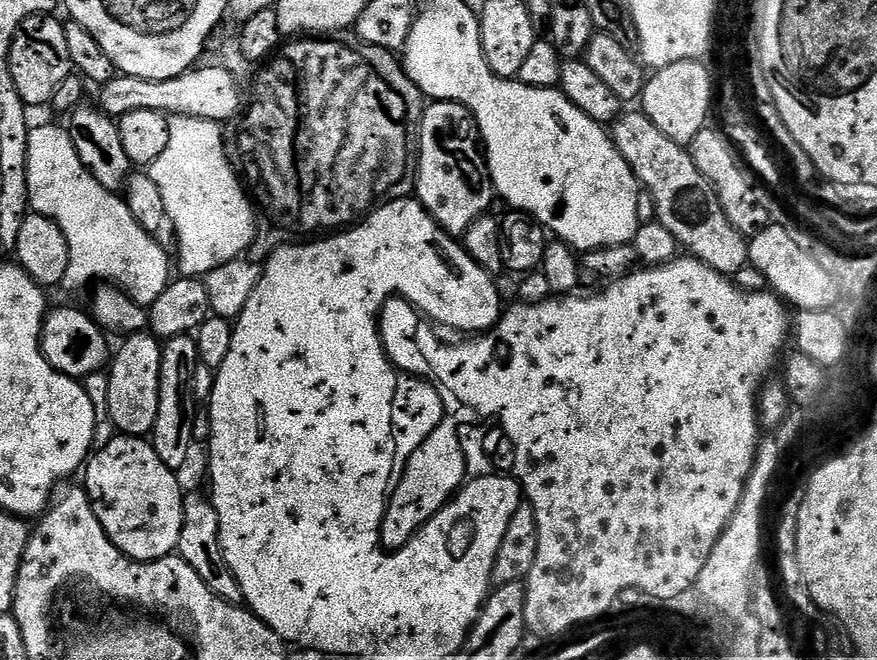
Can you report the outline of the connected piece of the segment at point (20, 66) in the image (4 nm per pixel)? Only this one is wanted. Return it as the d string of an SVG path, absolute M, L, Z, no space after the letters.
M52 14L26 18L26 22L22 22L10 46L8 55L10 74L14 78L14 86L18 86L18 94L22 94L24 103L29 106L47 105L52 99L54 90L58 90L63 80L74 72L72 48L66 46L64 24L56 21L56 18Z

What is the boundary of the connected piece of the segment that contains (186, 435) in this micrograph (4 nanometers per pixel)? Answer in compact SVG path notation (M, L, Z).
M191 335L175 336L172 340L163 341L160 353L162 362L160 363L160 397L158 398L158 418L154 422L150 433L150 443L152 449L162 458L162 462L167 468L180 470L180 467L188 460L188 451L192 448L192 419L196 416L198 401L192 394L192 383L194 382L194 370L200 363L198 346Z

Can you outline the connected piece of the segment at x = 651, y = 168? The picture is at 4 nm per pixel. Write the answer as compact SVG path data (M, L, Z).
M643 111L627 112L616 117L610 135L616 149L622 158L626 158L630 170L640 181L643 191L652 195L655 219L674 234L677 245L683 251L685 248L689 257L700 260L718 274L735 278L738 270L749 263L749 237L730 226L730 218L726 218L726 210L722 210L718 194L698 166L694 166L687 147L666 138L666 134L662 134L662 130L658 130Z

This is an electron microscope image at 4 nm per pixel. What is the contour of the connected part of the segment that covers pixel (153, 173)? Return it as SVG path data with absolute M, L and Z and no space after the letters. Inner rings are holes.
M189 116L171 117L170 138L166 142L166 148L162 150L162 154L158 154L155 162L146 168L148 177L155 182L162 194L167 223L176 227L174 260L175 263L176 260L180 263L179 275L184 278L204 278L208 272L224 263L241 259L256 236L256 216L252 213L254 204L241 177L238 172L236 177L236 172L224 153L224 136L220 133L220 128L221 125L215 120Z

